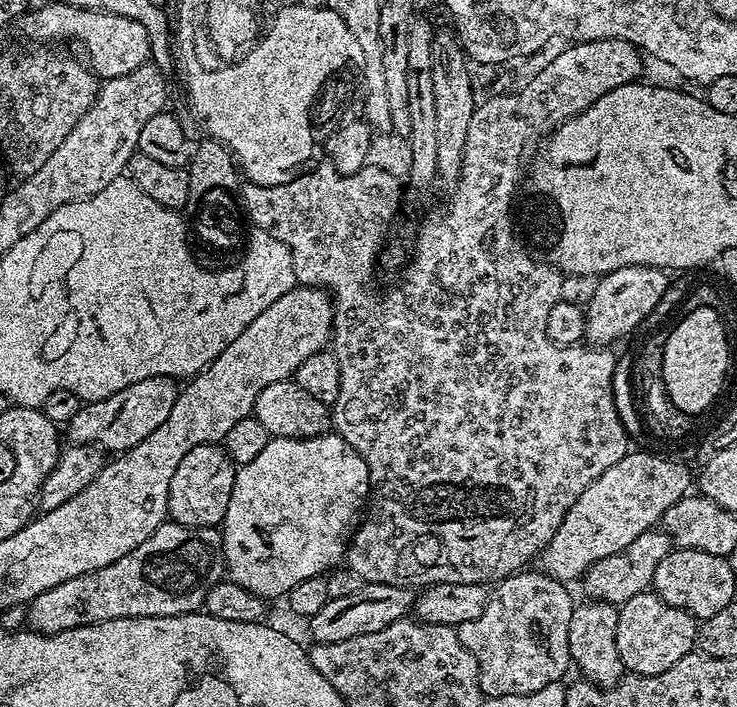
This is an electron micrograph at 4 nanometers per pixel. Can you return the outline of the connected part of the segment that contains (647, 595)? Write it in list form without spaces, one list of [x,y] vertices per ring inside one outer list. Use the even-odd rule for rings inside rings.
[[[649,590],[642,594],[634,594],[626,603],[619,605],[618,614],[618,658],[622,658],[625,669],[634,676],[662,674],[662,670],[670,670],[678,658],[697,647],[696,633],[698,621],[686,610],[678,610],[666,602],[655,592]]]

